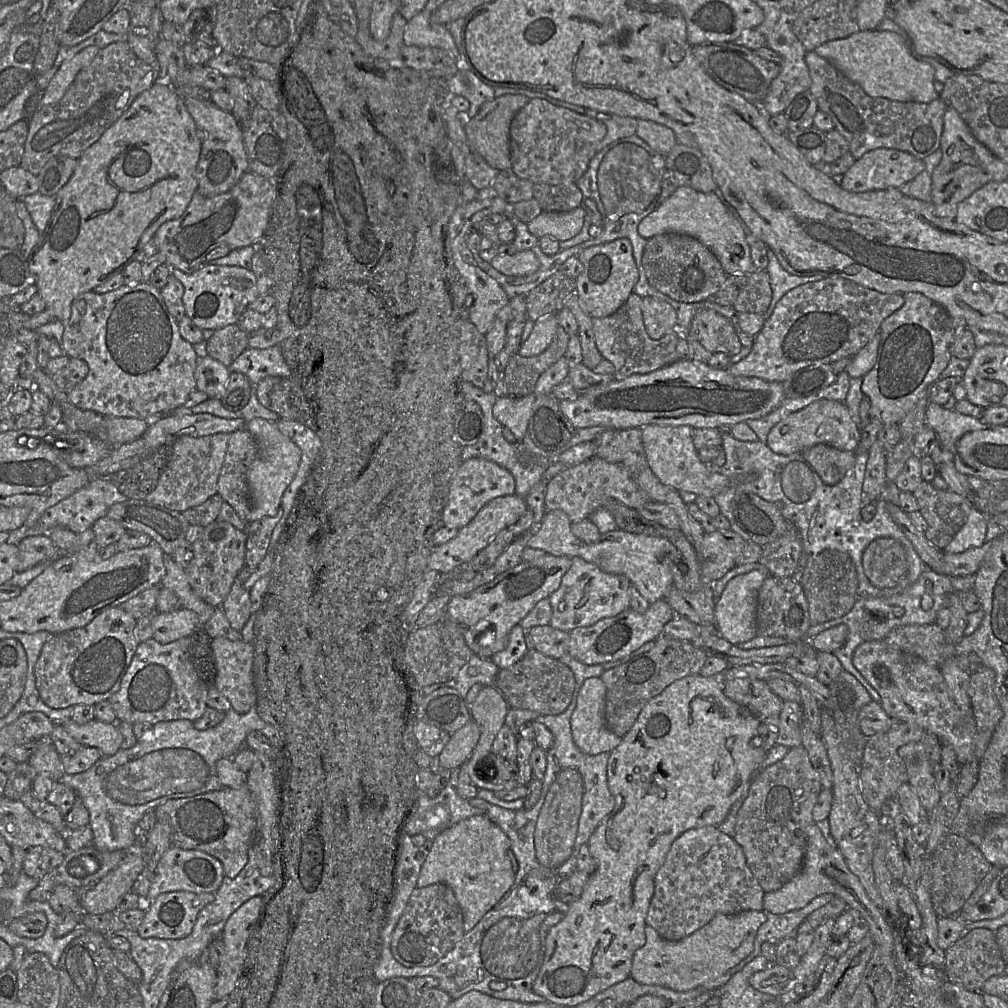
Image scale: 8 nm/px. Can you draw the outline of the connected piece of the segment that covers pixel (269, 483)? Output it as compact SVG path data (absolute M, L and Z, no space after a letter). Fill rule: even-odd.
M253 418L245 428L258 445L258 455L247 473L250 510L247 523L277 514L282 496L292 481L301 458L301 451L291 438L284 435L275 423L262 418Z

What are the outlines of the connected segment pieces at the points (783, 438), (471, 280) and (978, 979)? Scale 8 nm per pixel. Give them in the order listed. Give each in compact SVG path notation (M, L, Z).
M819 399L809 404L805 408L793 412L786 418L778 422L769 432L766 444L776 454L790 455L796 452L802 453L805 448L816 444L827 444L843 451L855 451L860 442L860 431L852 419L848 407L845 403L835 400Z
M460 252L453 255L453 262L463 284L473 296L468 319L481 334L486 335L510 298L497 281L477 265L467 263Z
M987 928L970 931L945 951L944 971L948 981L959 984L969 991L980 992L990 977L1004 974L1005 967L1006 962L996 942L995 932Z

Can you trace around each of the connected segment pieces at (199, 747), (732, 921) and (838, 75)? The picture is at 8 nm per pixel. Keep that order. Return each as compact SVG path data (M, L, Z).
M230 708L219 724L206 730L198 730L193 722L187 719L161 721L148 727L133 747L120 748L113 755L102 756L84 772L64 773L60 781L73 789L88 809L89 826L94 835L93 844L101 850L127 849L136 844L138 822L146 811L156 808L168 799L191 797L222 789L224 786L216 770L217 761L224 757L233 758L241 748L246 747L247 734L252 730L262 731L266 725L256 708L245 714L239 714Z
M747 910L736 914L716 914L711 921L689 936L671 941L645 926L645 944L634 952L630 977L646 985L659 985L688 991L717 979L745 959L754 948L759 927L766 922L763 911Z
M814 50L806 52L805 62L811 77L809 91L816 99L818 109L830 116L834 129L847 140L849 151L856 160L876 148L894 148L924 159L940 147L948 107L940 97L929 103L871 97Z

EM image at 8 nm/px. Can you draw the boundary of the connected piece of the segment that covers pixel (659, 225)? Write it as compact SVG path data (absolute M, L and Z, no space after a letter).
M689 186L678 187L641 221L638 233L646 240L666 233L689 235L711 250L728 275L749 275L755 271L744 229L714 192L703 193Z

